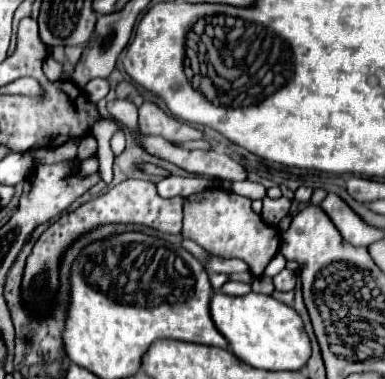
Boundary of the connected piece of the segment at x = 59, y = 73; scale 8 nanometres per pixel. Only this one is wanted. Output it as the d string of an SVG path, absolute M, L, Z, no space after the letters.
M46 57L45 62L43 63L43 70L48 79L52 81L58 81L58 79L64 79L64 65L58 63L52 57Z

